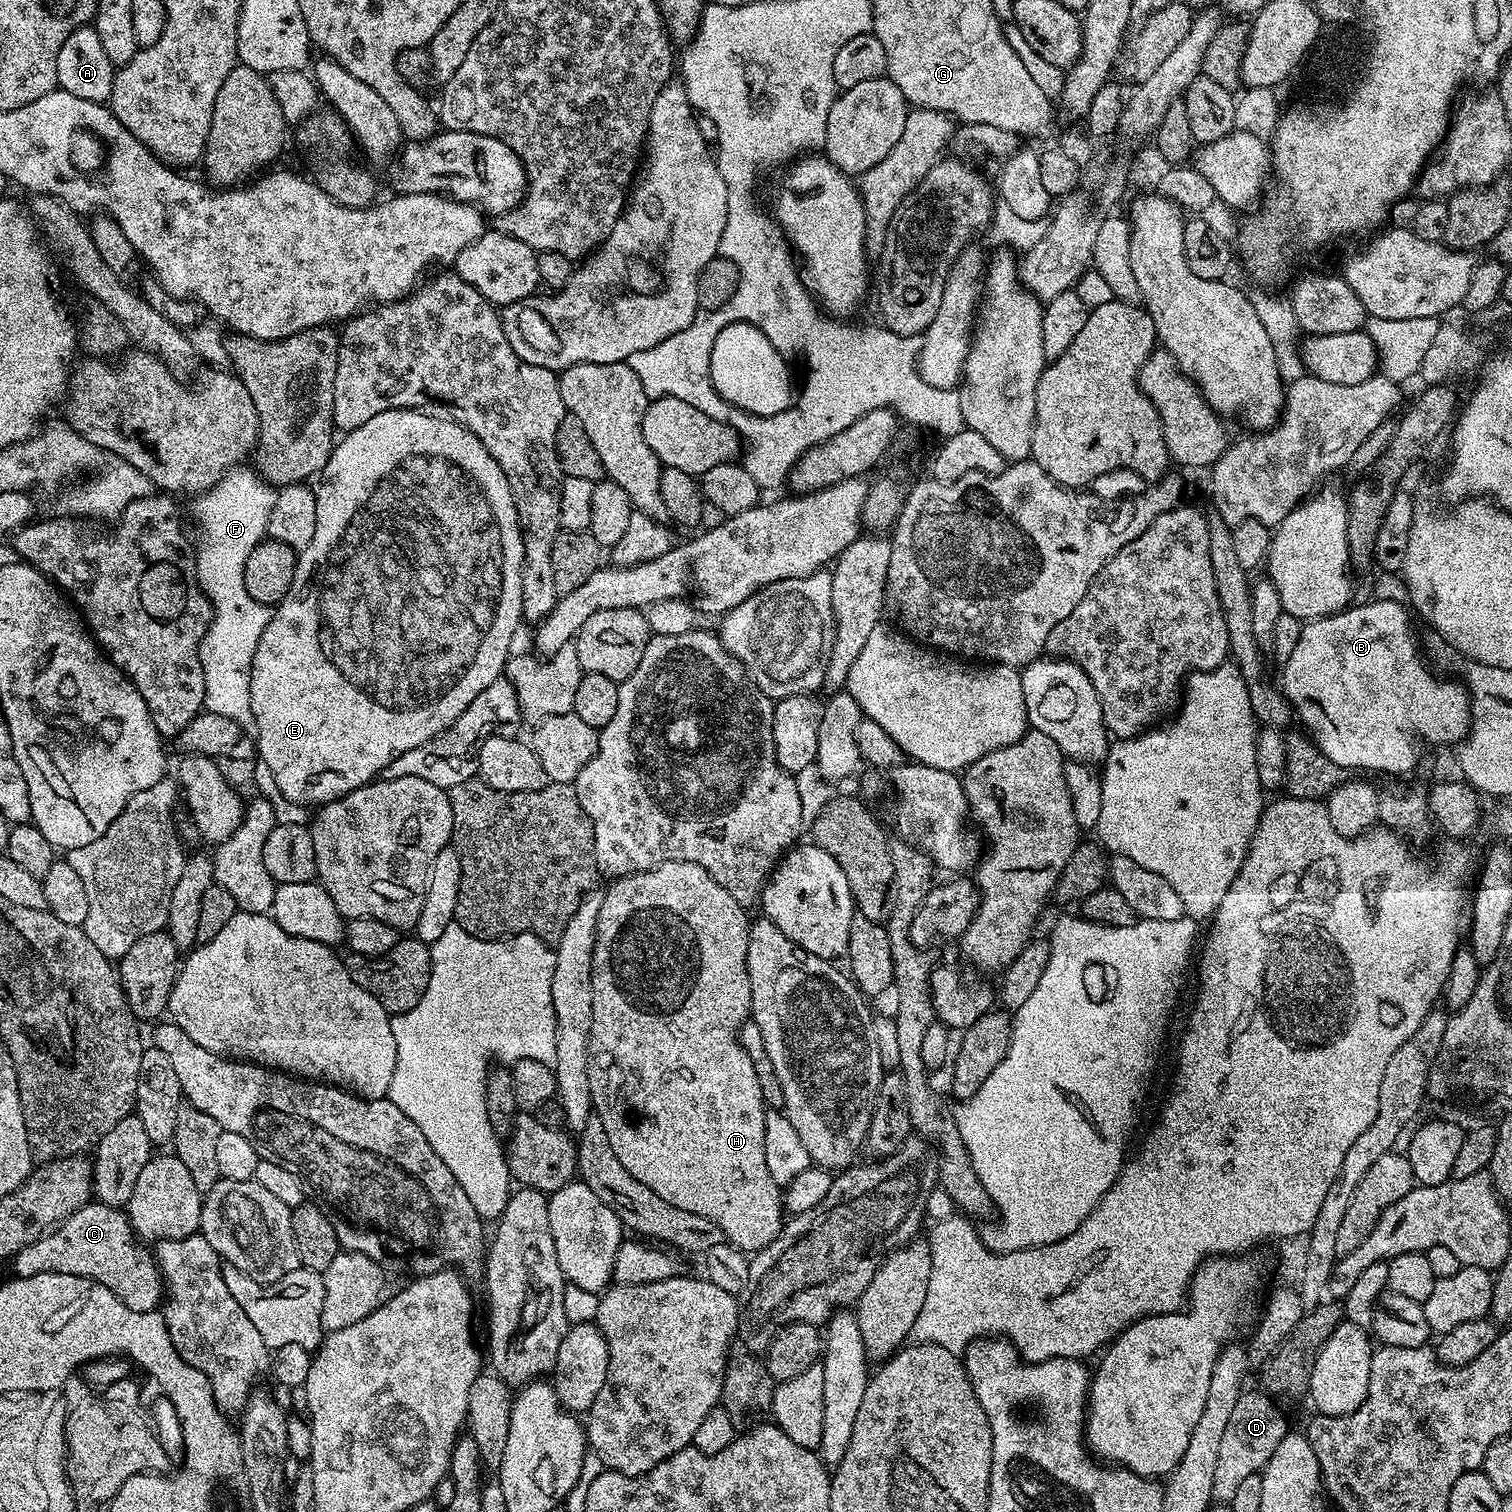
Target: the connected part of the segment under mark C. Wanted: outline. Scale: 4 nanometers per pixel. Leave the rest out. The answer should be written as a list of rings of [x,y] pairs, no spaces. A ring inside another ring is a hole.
[[[89,1202],[38,1237],[30,1246],[17,1252],[11,1264],[16,1276],[53,1272],[96,1280],[130,1310],[155,1312],[166,1296],[164,1277],[160,1274],[155,1255],[143,1247],[147,1248],[138,1242],[136,1233],[132,1231],[127,1211],[99,1202]]]

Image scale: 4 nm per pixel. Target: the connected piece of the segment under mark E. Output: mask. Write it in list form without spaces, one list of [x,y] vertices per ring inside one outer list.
[[[387,408],[382,414],[374,414],[370,422],[362,422],[362,426],[343,433],[335,441],[319,480],[320,485],[314,488],[318,502],[314,538],[310,538],[310,546],[299,553],[294,582],[286,598],[275,605],[266,630],[262,630],[250,670],[250,706],[259,763],[272,771],[277,790],[290,803],[311,806],[329,804],[363,784],[371,784],[394,758],[402,758],[406,750],[414,750],[414,746],[422,746],[422,742],[445,732],[490,682],[505,675],[513,651],[512,639],[522,625],[524,615],[524,539],[520,536],[520,519],[510,482],[506,482],[502,466],[490,458],[490,450],[486,450],[470,430],[453,420],[416,412],[413,408]]]

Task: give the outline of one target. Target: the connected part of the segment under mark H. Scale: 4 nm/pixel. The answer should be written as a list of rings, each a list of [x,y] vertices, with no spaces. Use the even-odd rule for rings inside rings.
[[[667,860],[660,863],[658,867],[651,868],[650,871],[636,872],[634,875],[617,877],[612,886],[606,888],[603,893],[603,902],[598,918],[596,919],[596,941],[594,942],[594,954],[592,955],[592,985],[594,986],[594,1022],[590,1022],[590,1046],[588,1047],[588,1073],[590,1074],[590,1090],[592,1091],[593,1111],[597,1113],[606,1130],[606,1138],[610,1138],[610,1146],[614,1146],[614,1154],[618,1154],[618,1162],[642,1182],[642,1186],[650,1186],[658,1198],[670,1202],[670,1206],[678,1206],[678,1210],[690,1210],[694,1214],[702,1214],[702,1218],[710,1218],[722,1230],[725,1241],[733,1244],[745,1254],[755,1254],[762,1251],[767,1244],[774,1242],[774,1238],[780,1232],[786,1223],[786,1209],[782,1199],[781,1185],[770,1178],[770,1169],[766,1166],[766,1105],[762,1086],[758,1086],[758,1074],[754,1070],[754,1062],[742,1050],[740,1037],[738,1035],[740,1028],[749,1019],[752,1011],[752,999],[750,998],[750,978],[746,970],[746,956],[749,950],[749,930],[750,916],[747,916],[747,909],[740,904],[736,898],[725,887],[719,886],[718,882],[708,871],[702,869],[697,863],[686,862],[685,860]]]

